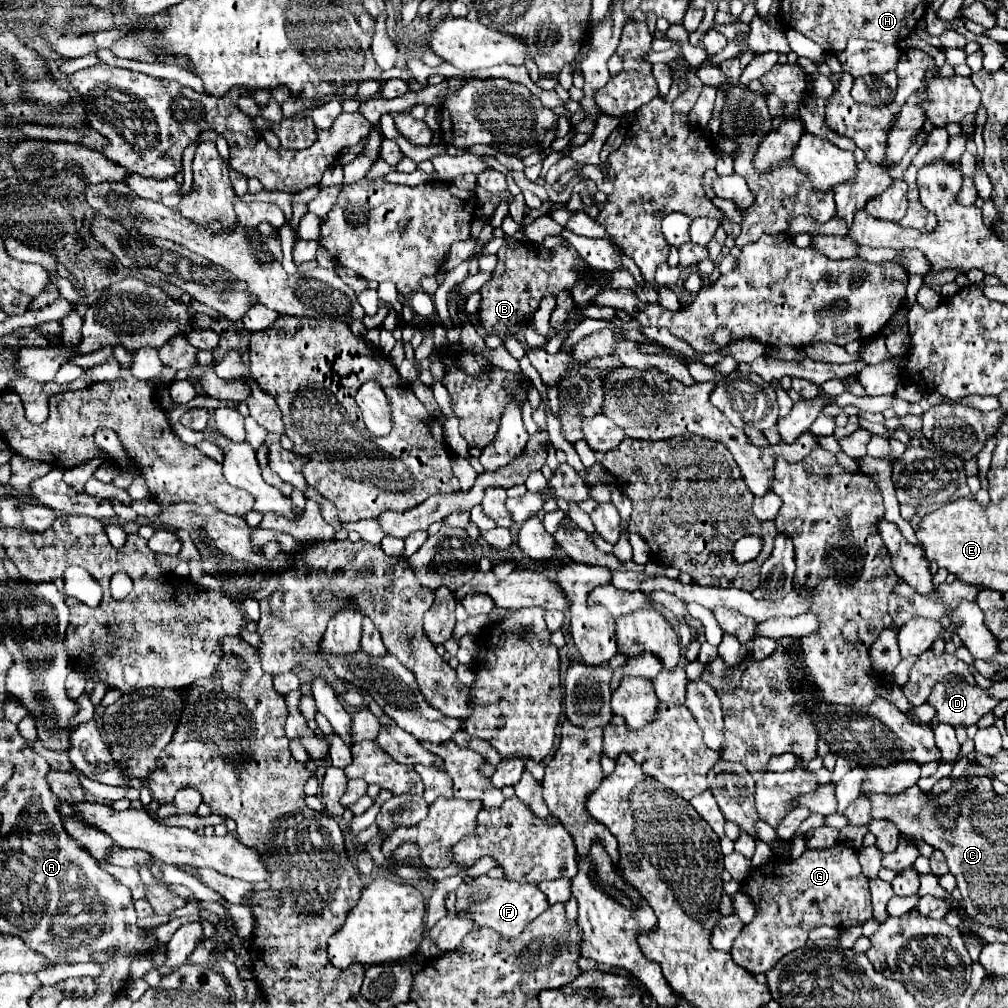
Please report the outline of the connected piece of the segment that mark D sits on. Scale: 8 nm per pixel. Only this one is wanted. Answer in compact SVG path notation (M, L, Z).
M948 674L932 686L926 704L936 710L930 722L930 726L936 728L940 722L950 726L976 724L998 704L998 700L990 698L982 688L970 686L962 676Z

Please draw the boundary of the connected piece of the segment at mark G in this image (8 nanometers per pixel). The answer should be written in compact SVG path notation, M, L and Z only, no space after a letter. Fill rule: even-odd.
M836 844L834 848L826 850L806 850L802 858L788 860L788 862L772 862L770 866L760 866L754 870L748 880L744 882L746 894L756 904L756 916L750 924L744 926L740 936L734 940L732 946L732 958L738 966L752 974L766 974L780 962L782 956L788 952L802 948L808 940L808 934L818 926L832 926L838 930L864 926L872 918L872 902L870 902L870 888L868 878L862 874L862 868L858 864L858 852L850 846Z

